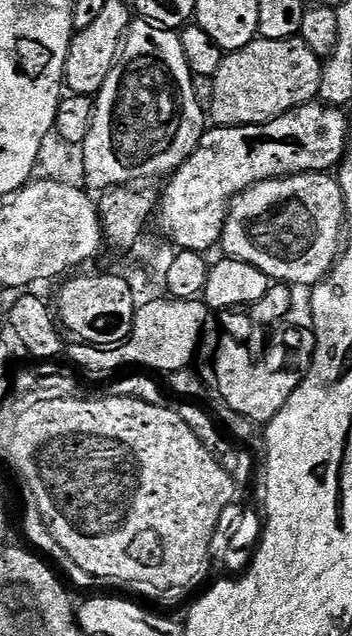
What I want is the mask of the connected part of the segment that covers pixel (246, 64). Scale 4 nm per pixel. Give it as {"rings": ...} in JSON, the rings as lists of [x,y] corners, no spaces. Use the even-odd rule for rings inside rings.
{"rings":[[[257,37],[239,50],[229,51],[223,57],[219,70],[213,80],[212,108],[208,118],[214,126],[259,126],[265,122],[284,116],[289,110],[305,106],[307,102],[318,98],[318,89],[322,79],[323,59],[316,57],[312,48],[304,44],[299,37],[288,40],[268,40]]]}

